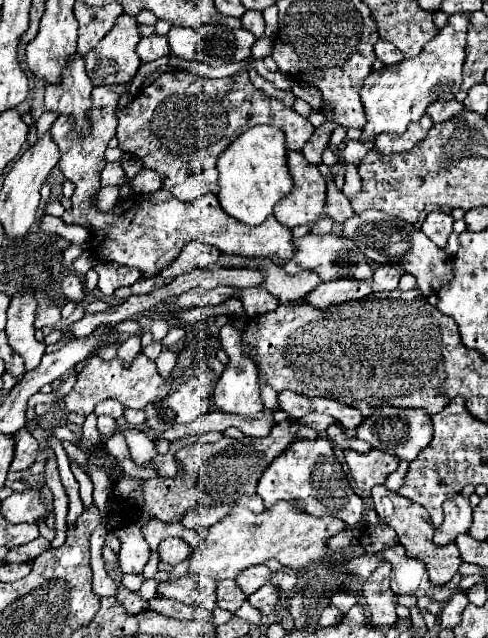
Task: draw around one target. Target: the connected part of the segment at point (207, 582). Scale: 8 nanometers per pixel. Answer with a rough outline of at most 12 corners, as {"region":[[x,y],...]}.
{"region":[[183,575],[159,583],[157,593],[213,611],[217,583],[211,577]]}

